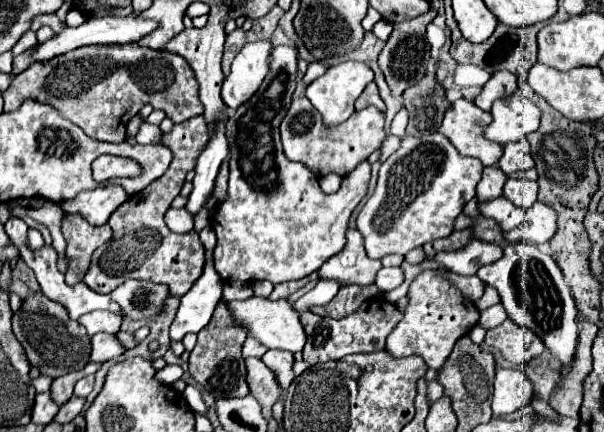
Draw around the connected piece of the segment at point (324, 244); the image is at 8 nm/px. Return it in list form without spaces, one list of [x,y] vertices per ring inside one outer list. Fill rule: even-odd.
[[[276,46],[270,56],[270,72],[264,78],[260,90],[226,120],[226,138],[230,146],[228,196],[220,204],[212,222],[212,228],[218,238],[218,244],[214,248],[214,266],[224,282],[240,280],[244,284],[252,284],[256,280],[270,280],[272,284],[280,284],[288,280],[300,280],[316,272],[330,256],[342,252],[342,246],[346,246],[346,230],[350,216],[368,192],[368,160],[362,160],[350,174],[344,176],[338,192],[324,194],[318,186],[318,178],[304,164],[290,162],[284,156],[278,126],[290,108],[292,92],[296,88],[296,60],[296,48]]]

